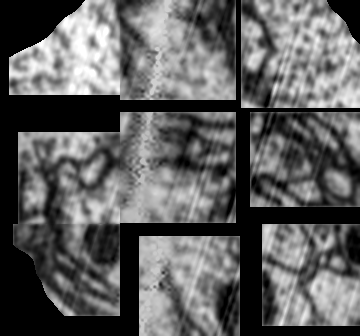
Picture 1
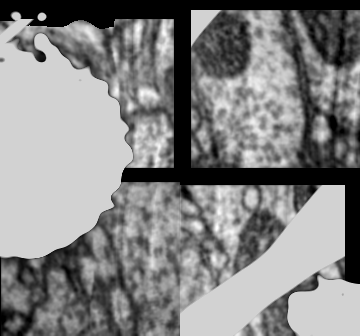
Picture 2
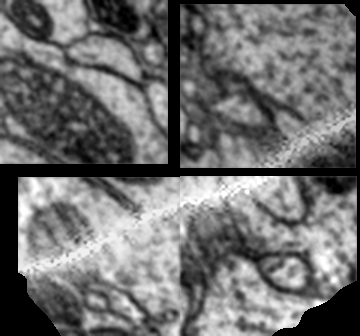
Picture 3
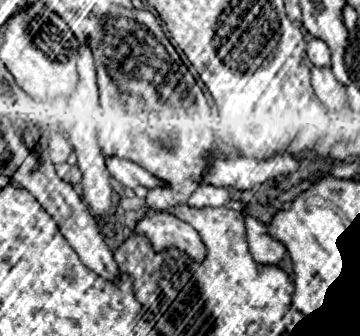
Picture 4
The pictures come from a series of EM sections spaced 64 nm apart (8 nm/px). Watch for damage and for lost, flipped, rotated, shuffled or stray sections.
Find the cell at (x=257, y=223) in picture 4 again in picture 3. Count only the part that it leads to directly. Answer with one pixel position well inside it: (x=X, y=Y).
(x=290, y=272)

